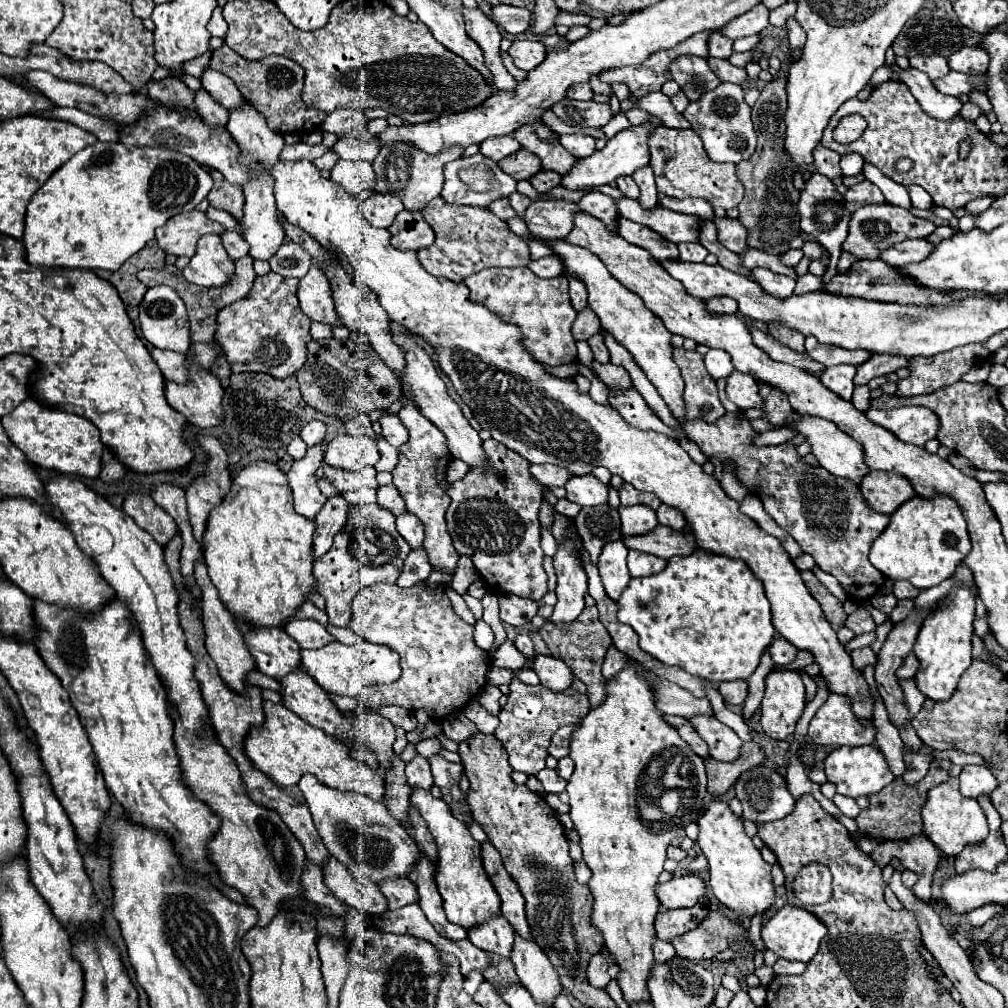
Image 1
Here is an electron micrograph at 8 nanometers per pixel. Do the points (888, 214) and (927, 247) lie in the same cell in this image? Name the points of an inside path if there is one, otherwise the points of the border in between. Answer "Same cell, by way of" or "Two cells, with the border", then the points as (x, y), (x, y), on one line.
Two cells, with the border (879, 258), (879, 255), (881, 255), (883, 251), (889, 250), (891, 247), (893, 247), (894, 244), (902, 243), (903, 241), (909, 239), (927, 238)

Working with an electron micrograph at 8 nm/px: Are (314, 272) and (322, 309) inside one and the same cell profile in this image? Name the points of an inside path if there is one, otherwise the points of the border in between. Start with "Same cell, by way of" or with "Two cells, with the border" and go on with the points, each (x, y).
Same cell, by way of (312, 306)

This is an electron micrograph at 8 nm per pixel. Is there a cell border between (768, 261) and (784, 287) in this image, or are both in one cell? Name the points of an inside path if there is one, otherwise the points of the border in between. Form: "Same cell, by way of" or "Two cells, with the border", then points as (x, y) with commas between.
Two cells, with the border (752, 270), (756, 270), (756, 268), (770, 269), (771, 271), (773, 271), (773, 273), (780, 273), (792, 277), (793, 279), (796, 279)

